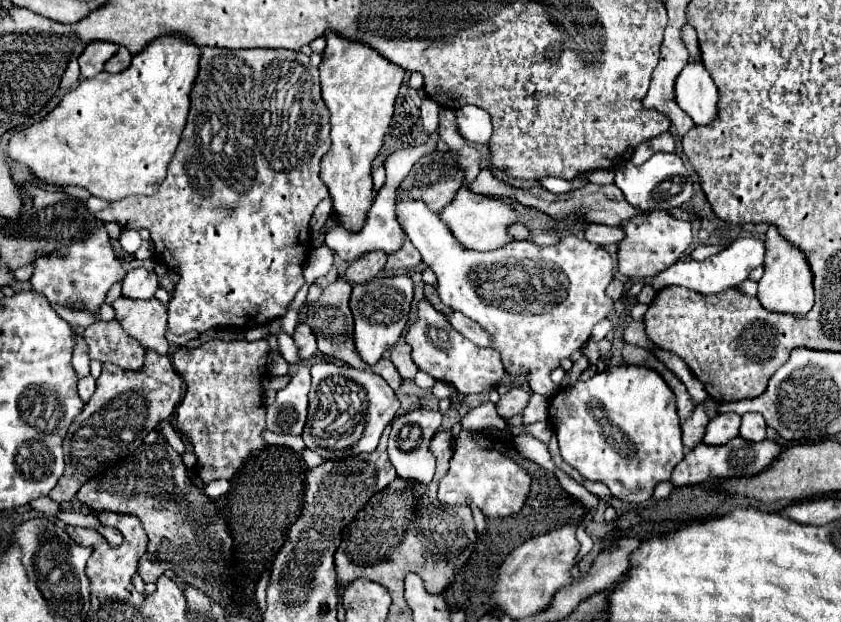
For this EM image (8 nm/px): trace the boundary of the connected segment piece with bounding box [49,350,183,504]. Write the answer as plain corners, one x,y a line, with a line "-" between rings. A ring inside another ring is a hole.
145,350
145,364
133,372
133,370
121,370
115,368
113,364
103,366
103,374
97,380
97,390
91,396
91,400
85,404
83,412
73,420
69,434
63,440
63,450
65,450
65,472
59,478
57,486
49,494
55,502
63,504
75,498
77,490
91,478
103,472
103,468
109,468
111,464
117,464
119,460
127,458
133,454
145,440
145,436
157,428
157,424
165,418
169,418
175,412
175,406
179,404
183,396
183,380
175,372
175,366
171,362
171,356
163,356
155,350

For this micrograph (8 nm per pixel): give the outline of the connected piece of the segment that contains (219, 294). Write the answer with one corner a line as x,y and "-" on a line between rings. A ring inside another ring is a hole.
201,48
199,56
199,72
191,90
191,110
187,118
187,126
183,130
181,142
169,162
167,178
159,186
153,196
127,196
123,200
111,202
109,208
95,214
97,220
117,222
121,228
141,230
147,228
151,232
151,240
155,244
155,258
163,260
169,268
181,268
181,280
175,286
173,298
169,302
169,330
175,336
181,336
189,330
205,332
215,326
239,326
251,328
259,324
267,324
275,318
285,316
289,302
303,288
303,264
307,260
309,250
309,220
313,216
315,206
329,196
327,186
319,178
319,160
331,146
329,138
329,112
321,100
319,90
319,72
309,64
309,56
295,50
231,50
231,48

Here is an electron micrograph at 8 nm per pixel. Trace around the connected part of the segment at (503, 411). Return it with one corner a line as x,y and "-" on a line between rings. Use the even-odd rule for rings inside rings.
513,386
507,394
503,394
503,396
499,398
499,402
495,404
495,410
497,410
497,414
499,414
503,420
509,420
509,418
513,418
513,416
517,416
517,414
523,412
523,408
527,406
529,396
531,396
531,394
529,394
527,390

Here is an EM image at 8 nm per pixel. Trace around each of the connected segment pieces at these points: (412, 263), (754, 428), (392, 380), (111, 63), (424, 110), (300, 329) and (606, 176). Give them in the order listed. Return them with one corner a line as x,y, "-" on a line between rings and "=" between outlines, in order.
405,236
401,250
397,250
397,252
393,252
393,254
389,254
389,256
387,256
385,270
395,270
395,272
409,272
409,270
417,268
419,264
421,264
419,250
417,250
417,248
413,248
411,240
=
743,414
743,424
739,436
751,442
761,442
767,438
767,422
759,414
=
381,358
375,366
367,366
371,372
375,372
375,374
379,374
393,390
397,390
399,386
401,386
401,382
403,382
403,378
399,376
399,372
395,370
395,366
391,364
391,360
389,358
=
121,46
119,52
117,52
111,60
107,60
107,64
105,64
105,72
109,72
109,74
119,74
119,72
123,72
123,70
129,68
131,60
133,60
133,56
129,54
129,50
=
425,98
421,104
421,122
423,122
423,130
427,134
435,134
437,126
439,126
439,118
437,118
437,102
433,102
431,98
=
299,324
293,332
293,340
295,340
295,346
299,350
299,356
305,358
305,356
313,356
317,352
317,340
311,332
311,328
307,324
=
599,170
599,172
587,172
585,174
589,182
595,184
611,184
613,182
613,170

